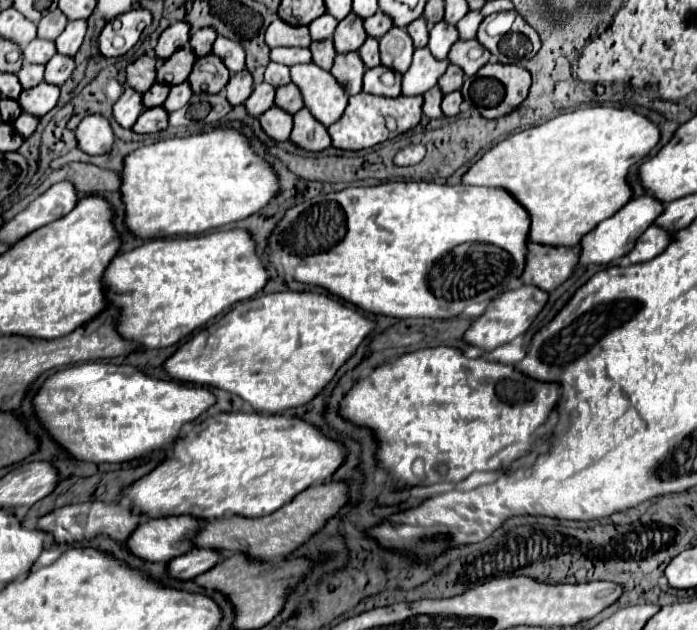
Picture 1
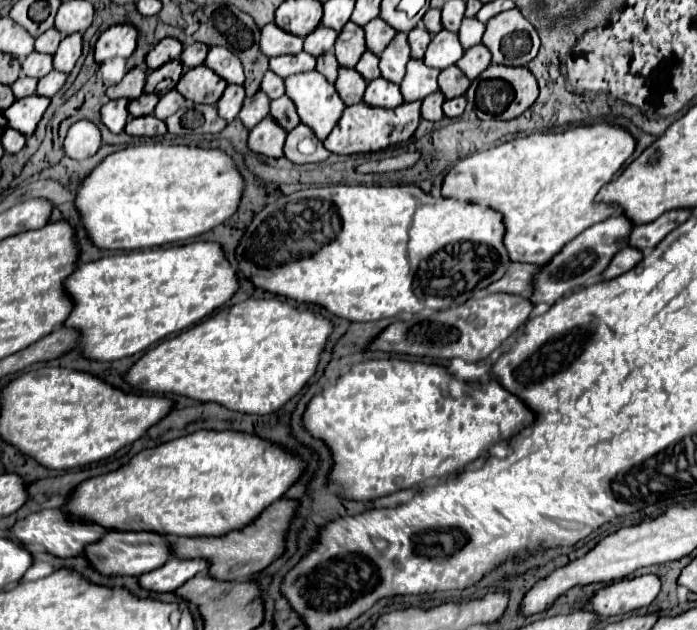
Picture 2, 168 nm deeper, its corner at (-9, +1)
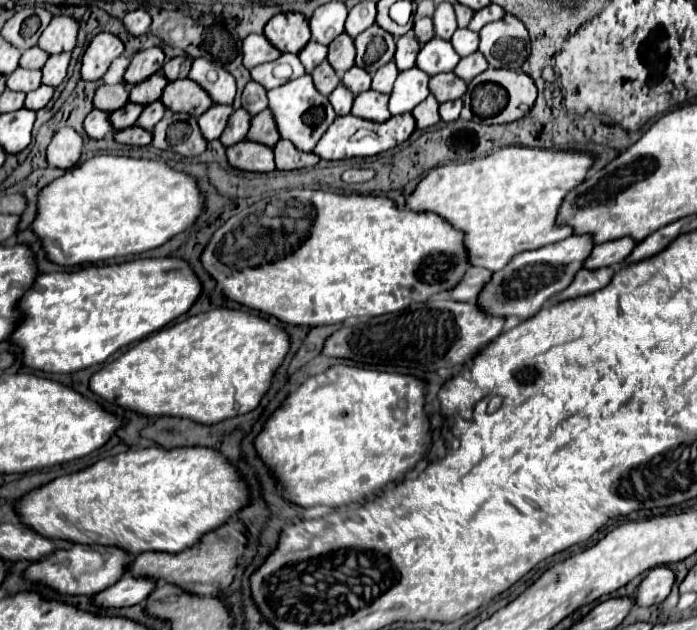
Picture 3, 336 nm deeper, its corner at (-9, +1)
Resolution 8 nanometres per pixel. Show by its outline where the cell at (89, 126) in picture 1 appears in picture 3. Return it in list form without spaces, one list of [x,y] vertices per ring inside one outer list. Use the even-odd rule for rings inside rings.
[[[63,127],[61,131],[55,133],[51,143],[47,145],[47,151],[45,151],[47,163],[57,169],[71,169],[79,161],[81,147],[83,147],[81,135],[71,127]]]

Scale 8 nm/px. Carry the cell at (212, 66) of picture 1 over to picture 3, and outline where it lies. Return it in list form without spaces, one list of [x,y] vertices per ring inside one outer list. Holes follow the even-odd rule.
[[[179,79],[171,81],[165,87],[165,93],[159,99],[165,103],[165,109],[171,113],[187,113],[193,117],[199,117],[205,109],[211,107],[211,99],[197,83],[191,79]]]

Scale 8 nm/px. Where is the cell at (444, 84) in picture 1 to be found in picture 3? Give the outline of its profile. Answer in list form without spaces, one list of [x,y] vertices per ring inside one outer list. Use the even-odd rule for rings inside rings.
[[[439,73],[429,79],[429,91],[439,103],[461,99],[467,93],[467,83],[453,73]]]

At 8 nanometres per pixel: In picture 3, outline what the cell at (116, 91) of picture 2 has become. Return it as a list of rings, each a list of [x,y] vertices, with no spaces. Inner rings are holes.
[[[119,83],[119,85],[101,85],[93,97],[93,107],[101,109],[101,111],[117,111],[121,107],[125,107],[129,99],[129,93],[127,93],[127,87],[125,83]]]

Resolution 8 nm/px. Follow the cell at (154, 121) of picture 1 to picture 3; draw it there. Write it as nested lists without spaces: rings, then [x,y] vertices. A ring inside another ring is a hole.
[[[135,125],[135,127],[129,127],[125,131],[115,131],[115,141],[117,143],[123,143],[123,145],[143,147],[143,145],[149,145],[151,143],[151,133]]]

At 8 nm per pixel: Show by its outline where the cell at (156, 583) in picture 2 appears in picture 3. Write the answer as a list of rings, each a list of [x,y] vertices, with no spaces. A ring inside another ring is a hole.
[[[123,575],[117,583],[107,587],[105,591],[97,593],[93,597],[93,603],[103,609],[131,607],[131,605],[141,603],[151,591],[153,591],[153,581],[133,577],[133,575]]]

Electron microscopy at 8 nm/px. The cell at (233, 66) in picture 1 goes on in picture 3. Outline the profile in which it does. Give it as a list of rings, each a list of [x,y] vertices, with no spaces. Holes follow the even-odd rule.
[[[195,59],[189,71],[189,79],[199,83],[211,101],[217,105],[231,105],[235,97],[235,79],[221,65],[207,59]]]

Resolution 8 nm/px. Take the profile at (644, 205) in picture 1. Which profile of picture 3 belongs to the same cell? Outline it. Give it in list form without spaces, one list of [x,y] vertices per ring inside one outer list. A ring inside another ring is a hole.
[[[571,235],[563,241],[545,245],[537,251],[523,251],[523,255],[515,255],[509,261],[509,267],[501,271],[493,271],[491,279],[479,291],[477,305],[483,307],[485,315],[497,317],[533,317],[547,299],[569,287],[575,273],[583,267],[583,261],[593,249],[593,241],[589,235]]]

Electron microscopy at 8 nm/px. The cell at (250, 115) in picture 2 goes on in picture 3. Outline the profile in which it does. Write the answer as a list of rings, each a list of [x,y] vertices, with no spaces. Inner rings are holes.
[[[245,109],[233,111],[233,113],[229,115],[229,121],[227,121],[227,127],[225,127],[223,135],[219,137],[221,143],[223,143],[225,147],[231,147],[231,145],[243,141],[245,135],[247,135],[247,131],[249,131],[249,123],[251,123],[251,117],[247,115]]]

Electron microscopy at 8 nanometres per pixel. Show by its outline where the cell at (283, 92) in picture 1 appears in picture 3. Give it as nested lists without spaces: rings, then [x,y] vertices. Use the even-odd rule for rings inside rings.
[[[269,109],[257,113],[251,119],[251,127],[249,127],[247,139],[255,141],[255,143],[261,143],[261,145],[267,145],[267,147],[273,147],[279,141],[277,127],[275,127],[275,121],[273,121]]]

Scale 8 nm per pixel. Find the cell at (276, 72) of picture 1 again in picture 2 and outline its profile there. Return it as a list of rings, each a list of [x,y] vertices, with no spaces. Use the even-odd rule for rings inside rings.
[[[267,71],[261,83],[261,91],[265,91],[269,99],[277,99],[285,95],[285,79],[281,79],[279,75],[273,75],[273,71]]]

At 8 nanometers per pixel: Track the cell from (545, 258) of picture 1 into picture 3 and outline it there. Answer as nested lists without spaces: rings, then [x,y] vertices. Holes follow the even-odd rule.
[[[471,267],[469,271],[465,271],[465,279],[461,279],[461,283],[457,283],[457,287],[451,289],[451,299],[475,303],[479,291],[481,291],[481,283],[485,283],[485,279],[489,279],[489,275],[491,275],[491,271],[487,271],[487,269]]]

